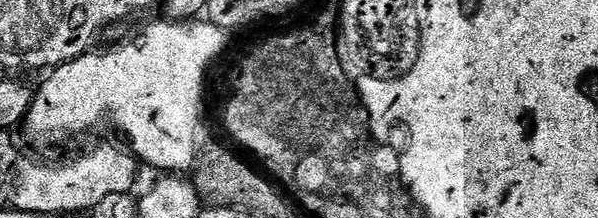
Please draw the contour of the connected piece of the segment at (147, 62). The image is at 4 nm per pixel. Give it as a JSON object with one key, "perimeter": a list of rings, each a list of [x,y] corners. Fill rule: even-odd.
{"perimeter":[[[180,19],[163,20],[146,26],[133,41],[117,49],[108,49],[105,53],[89,51],[78,59],[55,66],[40,89],[38,85],[35,90],[22,132],[36,145],[56,145],[67,137],[98,128],[100,120],[109,117],[122,132],[128,133],[127,144],[143,164],[145,161],[156,169],[168,169],[164,171],[172,175],[191,174],[212,154],[224,153],[225,146],[212,138],[204,122],[204,80],[208,77],[208,68],[223,55],[229,34],[207,19],[191,23]]]}

